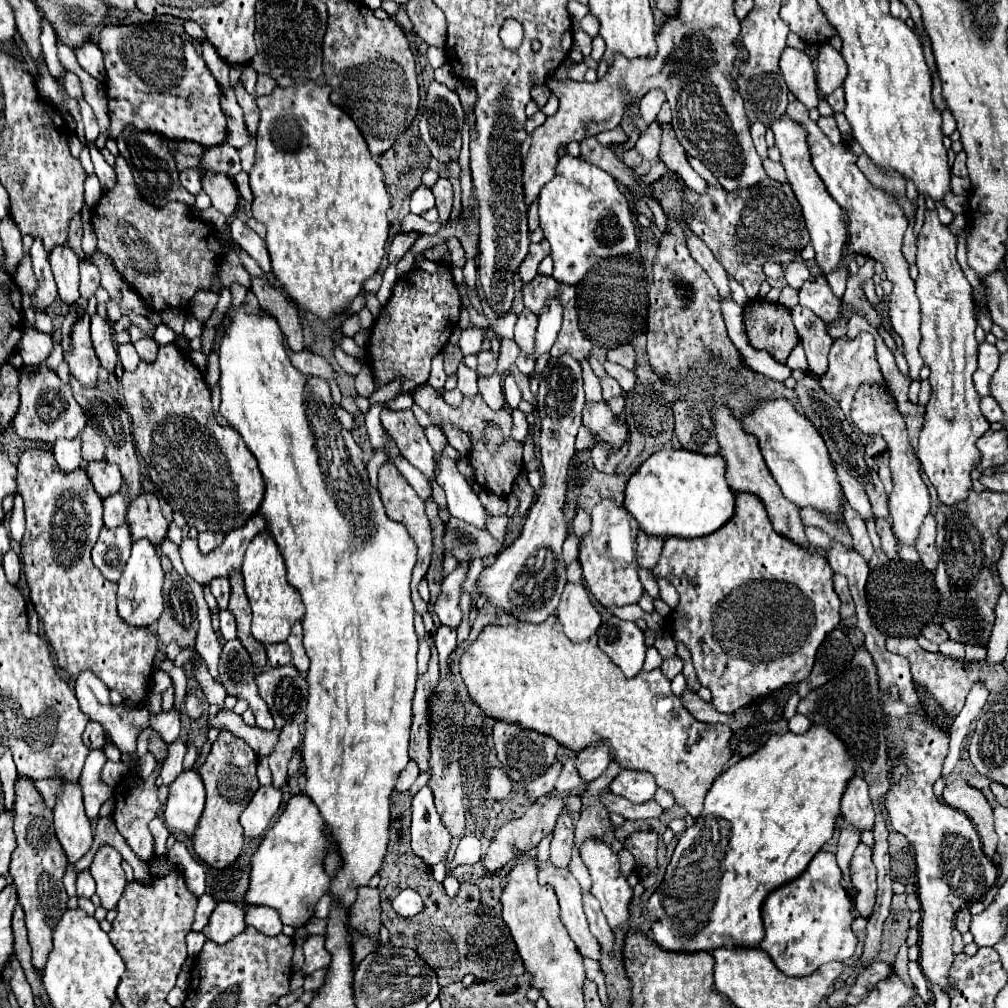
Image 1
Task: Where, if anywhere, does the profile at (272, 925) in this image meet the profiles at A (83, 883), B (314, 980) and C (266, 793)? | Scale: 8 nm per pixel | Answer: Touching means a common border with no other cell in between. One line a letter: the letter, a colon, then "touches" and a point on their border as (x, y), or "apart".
A: apart
B: apart
C: apart

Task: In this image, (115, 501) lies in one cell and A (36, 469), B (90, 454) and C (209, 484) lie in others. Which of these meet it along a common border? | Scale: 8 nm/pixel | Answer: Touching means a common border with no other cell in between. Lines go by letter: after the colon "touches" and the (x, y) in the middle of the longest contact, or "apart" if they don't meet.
A: touches (102, 513)
B: apart
C: apart

